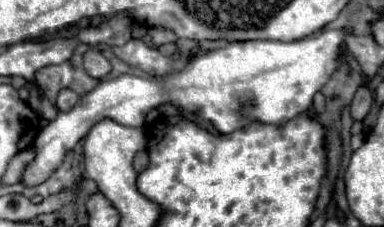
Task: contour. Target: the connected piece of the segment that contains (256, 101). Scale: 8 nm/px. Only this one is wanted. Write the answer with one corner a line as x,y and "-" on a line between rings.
349,28
325,30
315,38
303,38
297,42
231,42
225,48
199,54
187,62
181,72
165,74
161,78
119,76
101,80
97,88
81,96
79,104
67,112
59,112
37,136
37,156
27,166
23,182
35,186
45,182
63,162
65,154
101,120
109,118
123,126
143,126
149,110
159,104
173,104
175,108
199,116
219,132
231,134
243,130
255,122
283,126
299,114
305,114
313,106
313,96
335,74
339,60
343,58
345,38
353,34

